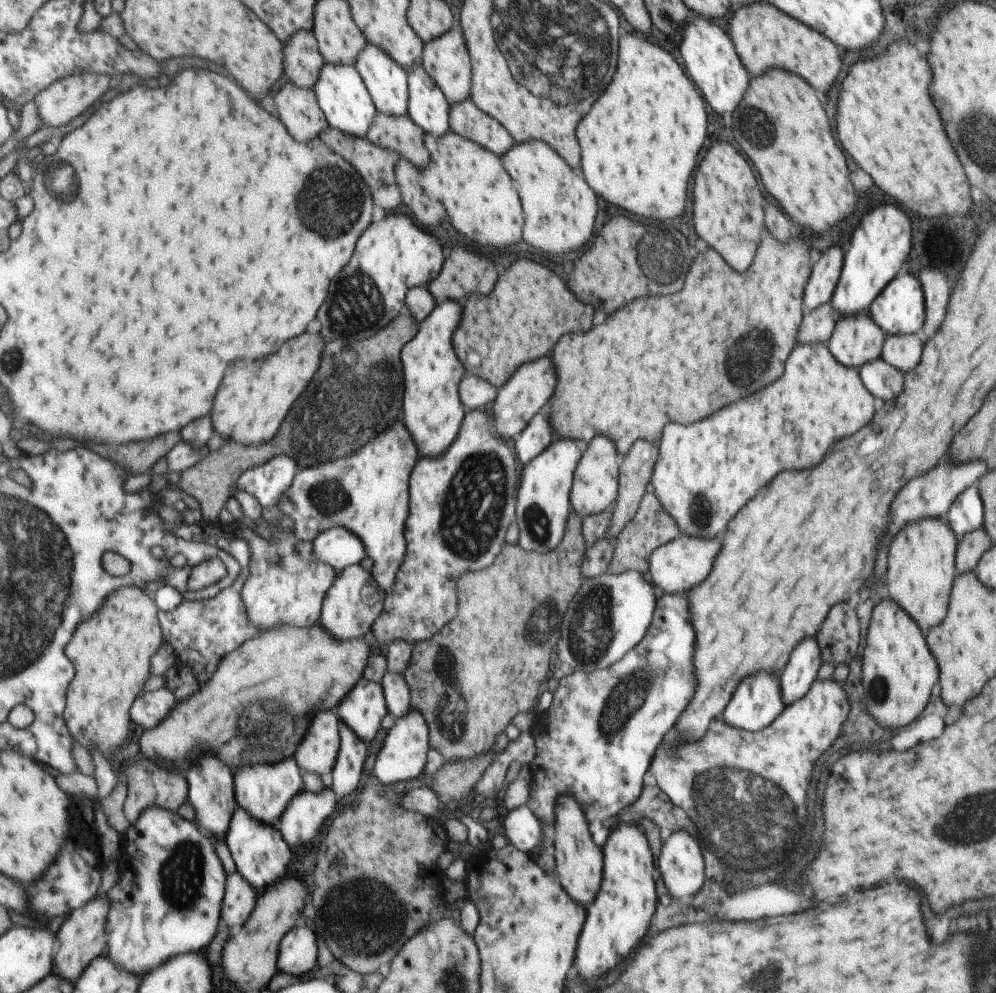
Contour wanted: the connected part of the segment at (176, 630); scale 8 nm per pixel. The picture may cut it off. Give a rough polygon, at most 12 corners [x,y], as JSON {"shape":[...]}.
{"shape":[[219,526],[175,536],[227,542],[242,566],[212,599],[160,611],[164,641],[204,685],[221,660],[259,636],[245,608],[252,546]]}

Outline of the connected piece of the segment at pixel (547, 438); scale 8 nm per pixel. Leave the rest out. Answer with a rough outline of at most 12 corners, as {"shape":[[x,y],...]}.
{"shape":[[542,411],[511,442],[525,465],[553,439]]}

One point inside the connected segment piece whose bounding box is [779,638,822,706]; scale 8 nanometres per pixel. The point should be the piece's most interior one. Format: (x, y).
(797, 677)

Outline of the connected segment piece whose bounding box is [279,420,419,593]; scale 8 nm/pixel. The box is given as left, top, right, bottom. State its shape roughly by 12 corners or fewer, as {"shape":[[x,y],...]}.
{"shape":[[401,420],[298,471],[296,536],[345,526],[390,592],[419,458]]}

